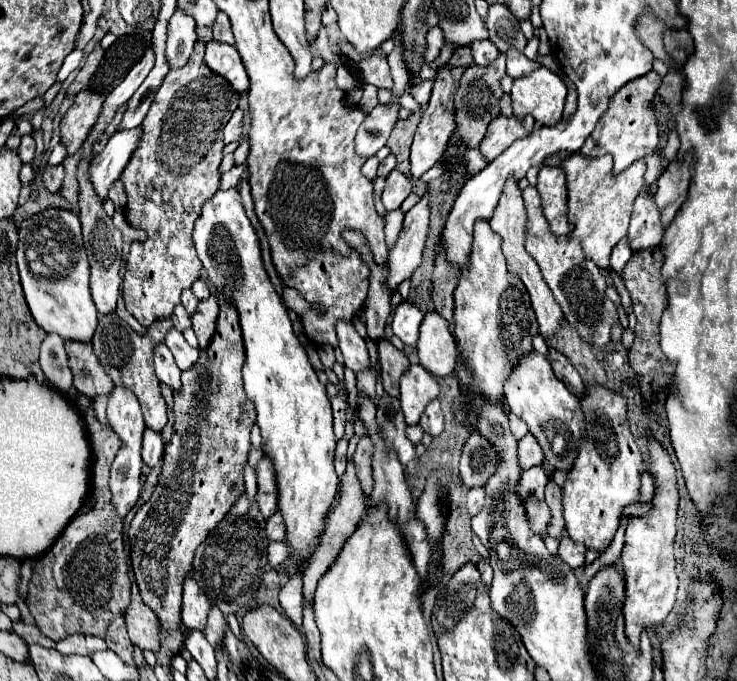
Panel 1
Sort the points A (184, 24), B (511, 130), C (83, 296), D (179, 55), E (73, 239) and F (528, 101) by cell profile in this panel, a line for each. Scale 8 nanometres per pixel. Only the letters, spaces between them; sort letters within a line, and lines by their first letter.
A D
B
C E
F

